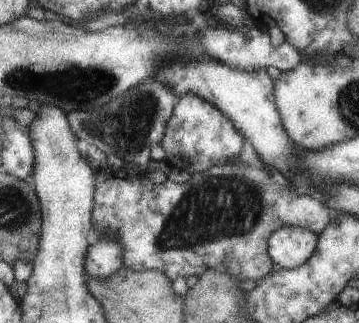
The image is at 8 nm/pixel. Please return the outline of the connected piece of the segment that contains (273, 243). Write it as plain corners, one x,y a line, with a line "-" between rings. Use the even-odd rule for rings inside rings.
284,225
274,231
267,242
267,255
280,269
295,269
310,260
319,235
308,229

